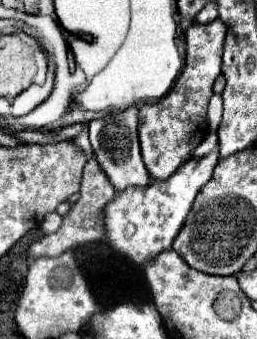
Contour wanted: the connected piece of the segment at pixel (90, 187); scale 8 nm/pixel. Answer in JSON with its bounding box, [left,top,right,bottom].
[30,158,116,258]

